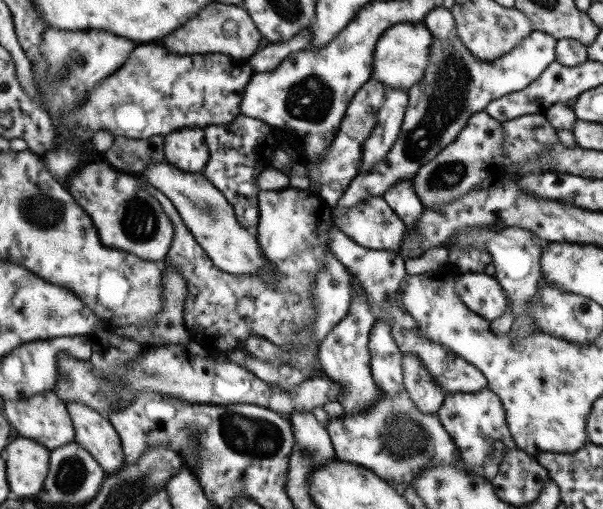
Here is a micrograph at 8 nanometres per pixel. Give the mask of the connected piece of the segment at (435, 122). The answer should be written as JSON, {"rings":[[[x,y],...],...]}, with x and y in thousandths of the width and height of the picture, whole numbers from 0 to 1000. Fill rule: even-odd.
{"rings":[[[884,57],[852,96],[828,116],[794,120],[769,92],[760,71],[748,69],[743,77],[718,73],[701,155],[673,181],[677,187],[673,214],[657,277],[633,316],[622,320],[604,344],[594,340],[580,354],[577,367],[561,389],[559,401],[551,407],[551,432],[556,434],[557,422],[575,415],[615,383],[632,387],[658,356],[682,352],[698,324],[713,316],[738,285],[755,275],[783,222],[801,216],[811,198],[864,179],[886,159],[907,134],[907,128],[920,118],[920,79],[914,69]]]}

